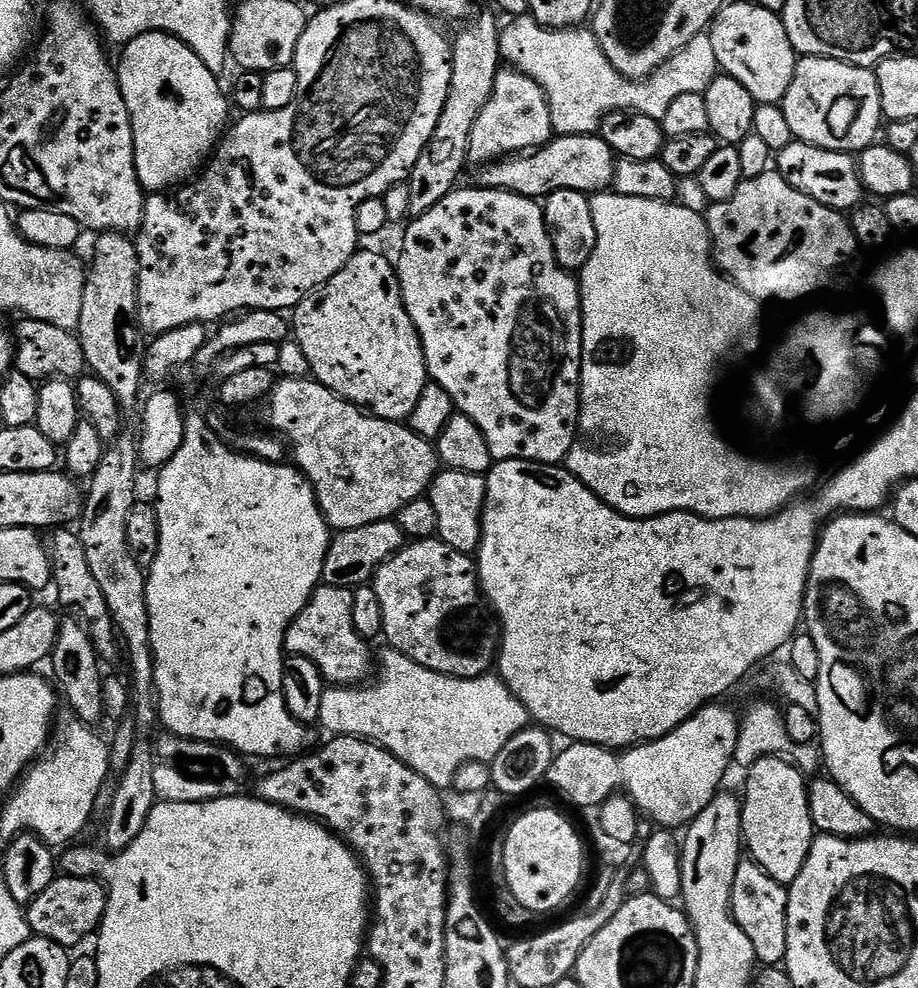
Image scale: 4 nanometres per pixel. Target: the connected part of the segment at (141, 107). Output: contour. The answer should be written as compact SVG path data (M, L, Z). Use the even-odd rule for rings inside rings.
M148 32L123 45L122 52L124 57L118 63L118 79L126 110L132 119L138 178L140 185L149 193L160 194L191 181L213 155L229 123L230 100L225 89L224 92L220 89L218 77L206 70L202 58L198 58L198 54L194 54L194 50L190 50L178 38L167 36L164 32Z

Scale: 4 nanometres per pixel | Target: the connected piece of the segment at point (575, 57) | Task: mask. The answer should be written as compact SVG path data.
M531 14L527 16L517 16L509 19L503 25L500 34L500 55L505 65L511 66L515 71L526 74L544 91L544 96L548 99L550 108L550 118L552 119L552 131L556 134L592 134L599 129L600 122L607 112L637 112L638 114L646 114L646 118L654 118L663 122L666 118L666 110L670 110L670 105L680 97L681 94L702 94L710 86L710 82L714 82L714 78L721 75L722 69L718 62L718 54L714 54L714 42L711 35L707 31L698 33L694 38L690 38L690 42L686 42L686 46L682 46L682 50L678 50L667 62L660 68L651 72L645 80L631 80L622 75L618 70L614 70L614 66L606 58L606 54L602 50L602 46L596 41L596 33L584 26L574 28L543 28Z

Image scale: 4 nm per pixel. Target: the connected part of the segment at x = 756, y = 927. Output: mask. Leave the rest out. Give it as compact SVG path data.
M751 858L741 859L734 874L734 886L732 887L732 918L750 938L754 945L754 954L757 961L764 966L776 966L781 963L786 954L786 926L788 925L788 888L778 883L762 866L758 866Z

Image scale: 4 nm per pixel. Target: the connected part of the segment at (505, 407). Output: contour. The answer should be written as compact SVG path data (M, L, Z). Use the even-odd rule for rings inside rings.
M471 186L457 187L446 198L442 198L442 202L438 202L438 206L434 206L426 214L415 217L411 221L412 225L404 232L404 245L400 248L400 264L395 265L396 275L400 278L400 297L404 299L406 310L410 314L410 318L414 322L414 326L420 335L422 342L422 350L426 358L426 366L428 367L428 375L431 383L442 386L442 390L446 390L446 394L450 394L450 398L454 402L456 412L459 415L470 418L474 422L474 426L478 426L478 430L482 430L482 434L486 438L486 442L490 446L490 454L493 461L501 460L534 460L542 464L559 465L561 462L567 461L568 451L572 449L573 444L578 440L578 425L580 422L580 363L582 362L582 318L580 317L580 286L577 277L573 273L567 272L565 268L560 267L560 263L554 258L554 246L550 246L550 234L546 230L546 222L544 221L544 209L533 197L519 196L513 192L499 192L498 190L490 190L489 188L473 188Z

